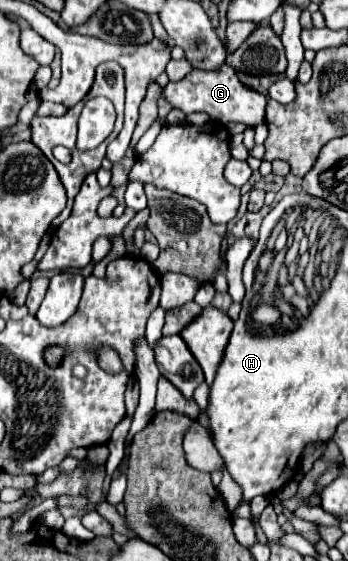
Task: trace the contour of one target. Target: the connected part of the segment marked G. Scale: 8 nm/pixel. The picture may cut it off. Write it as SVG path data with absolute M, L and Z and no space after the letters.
M224 65L218 71L200 71L200 69L192 69L184 79L176 81L176 83L168 83L164 87L164 95L166 99L172 103L172 107L182 109L184 113L196 113L196 111L204 111L210 115L212 121L216 123L244 123L246 127L258 127L264 123L264 113L266 113L266 101L268 97L260 91L250 89L248 85L244 85L236 71L230 65Z

